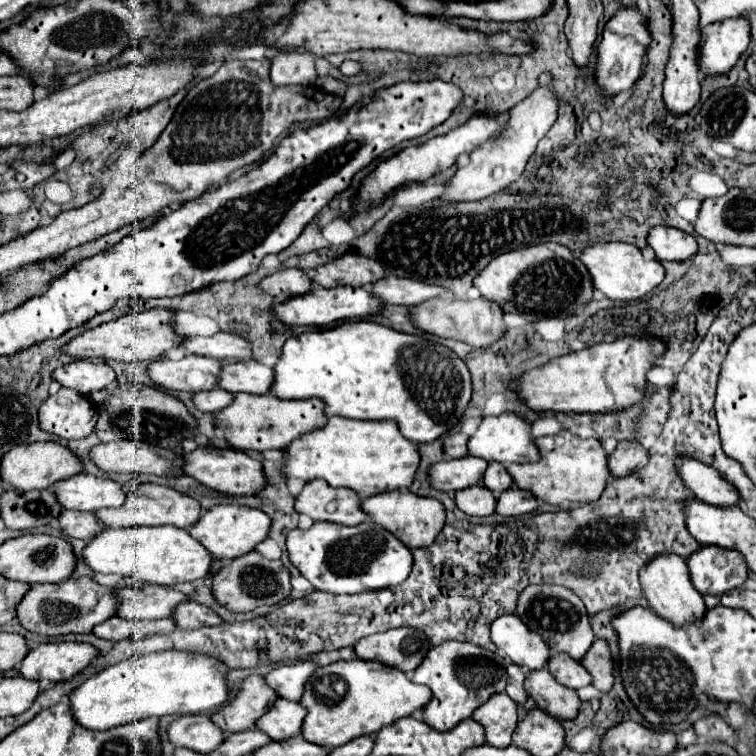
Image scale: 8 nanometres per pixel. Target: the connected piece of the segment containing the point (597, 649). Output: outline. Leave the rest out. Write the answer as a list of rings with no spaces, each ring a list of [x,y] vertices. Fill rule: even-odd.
[[[594,640],[594,644],[586,652],[586,656],[582,656],[580,662],[590,672],[594,688],[598,688],[600,692],[608,692],[612,688],[612,658],[604,640]]]

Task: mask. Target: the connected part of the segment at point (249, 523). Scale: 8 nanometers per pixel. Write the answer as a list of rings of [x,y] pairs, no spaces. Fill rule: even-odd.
[[[238,504],[212,506],[190,528],[190,536],[194,536],[210,552],[214,560],[232,560],[248,554],[250,550],[256,548],[256,544],[268,538],[268,532],[270,532],[270,518],[262,510]]]

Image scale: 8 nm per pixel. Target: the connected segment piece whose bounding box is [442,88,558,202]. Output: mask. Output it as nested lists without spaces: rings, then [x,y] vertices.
[[[550,88],[534,90],[526,100],[522,100],[508,112],[508,122],[504,132],[498,132],[494,140],[486,140],[486,144],[480,144],[478,148],[474,148],[474,152],[470,152],[468,164],[458,168],[442,198],[450,202],[480,200],[500,192],[510,182],[518,180],[526,168],[526,162],[534,154],[536,144],[546,136],[550,126],[556,122],[556,112],[558,112],[558,102],[554,98],[554,92],[550,92]]]

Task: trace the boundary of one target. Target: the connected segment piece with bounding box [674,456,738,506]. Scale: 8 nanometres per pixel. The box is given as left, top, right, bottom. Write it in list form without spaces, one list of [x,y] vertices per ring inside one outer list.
[[[678,456],[674,460],[674,466],[688,492],[692,492],[698,500],[706,500],[714,506],[738,504],[736,488],[708,464],[702,464],[700,460],[694,460],[690,456]]]

